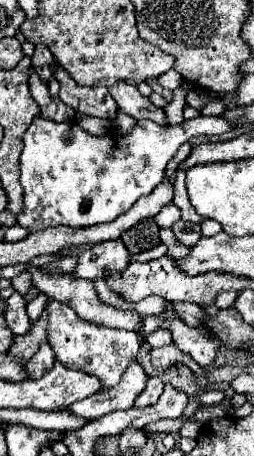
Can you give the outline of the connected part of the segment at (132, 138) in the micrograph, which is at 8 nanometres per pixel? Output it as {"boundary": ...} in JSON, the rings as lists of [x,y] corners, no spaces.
{"boundary":[[[205,115],[181,125],[169,125],[169,129],[141,119],[135,123],[135,129],[117,139],[111,133],[91,135],[71,121],[55,123],[35,117],[23,135],[21,185],[25,189],[25,199],[17,223],[29,229],[29,233],[37,233],[57,225],[81,229],[115,221],[139,197],[149,195],[163,181],[165,165],[181,143],[201,135],[221,135],[233,127],[235,125],[225,117]]]}

